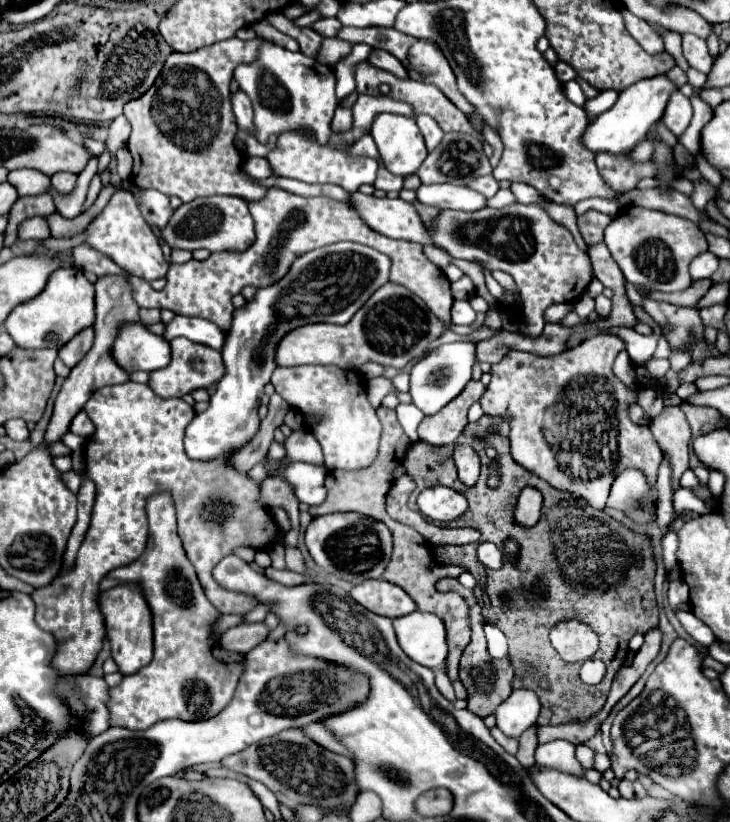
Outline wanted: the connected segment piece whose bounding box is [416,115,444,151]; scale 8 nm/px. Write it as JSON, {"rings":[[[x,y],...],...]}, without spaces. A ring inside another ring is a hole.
{"rings":[[[418,115],[416,123],[418,123],[418,127],[420,127],[422,135],[424,135],[426,149],[428,151],[436,149],[436,145],[442,141],[442,135],[444,135],[444,131],[438,127],[438,123],[432,117],[428,117],[428,115]]]}

